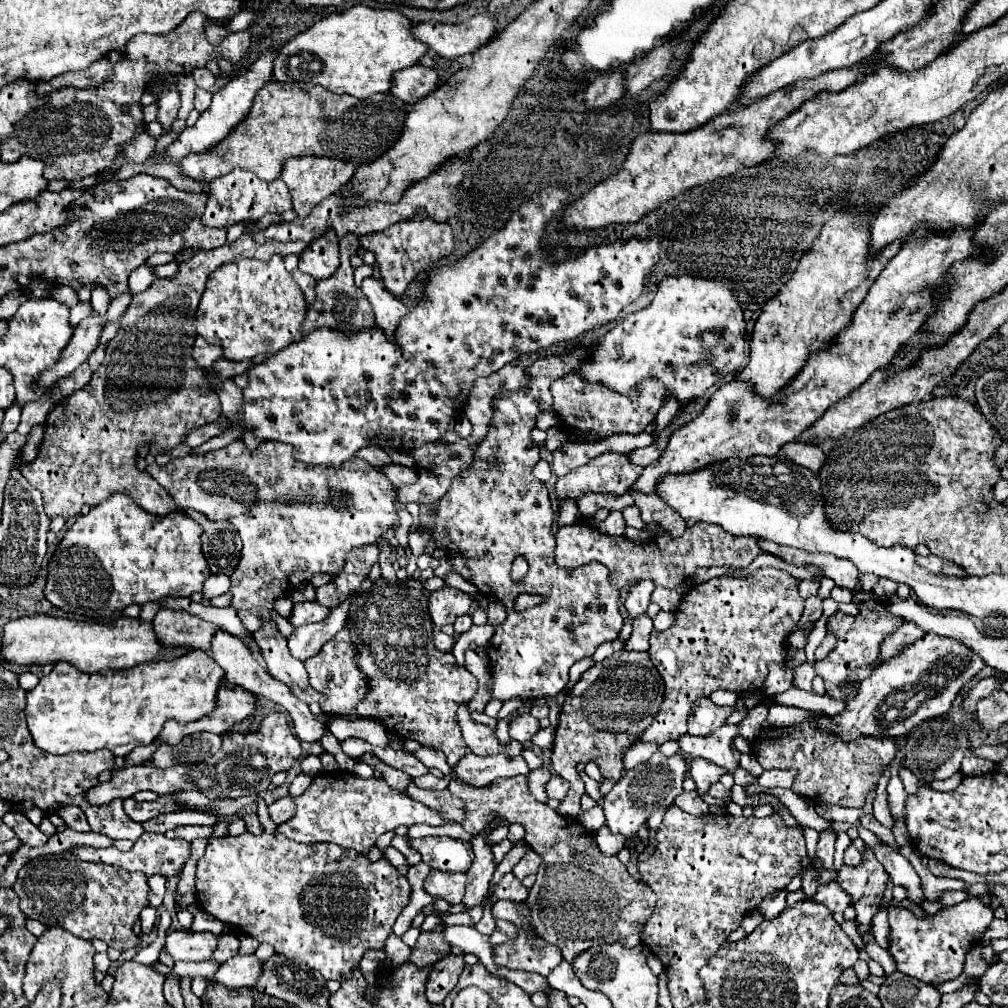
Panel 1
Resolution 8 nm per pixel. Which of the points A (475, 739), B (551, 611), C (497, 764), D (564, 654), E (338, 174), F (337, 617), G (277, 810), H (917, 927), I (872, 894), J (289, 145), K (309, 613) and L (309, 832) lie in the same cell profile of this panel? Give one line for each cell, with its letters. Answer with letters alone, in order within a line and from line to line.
A
B D
C
E
F
G
H
I
J
K
L

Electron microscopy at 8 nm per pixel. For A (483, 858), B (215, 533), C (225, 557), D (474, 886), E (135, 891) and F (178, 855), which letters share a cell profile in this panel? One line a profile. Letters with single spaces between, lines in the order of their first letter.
A D
B C
E
F

